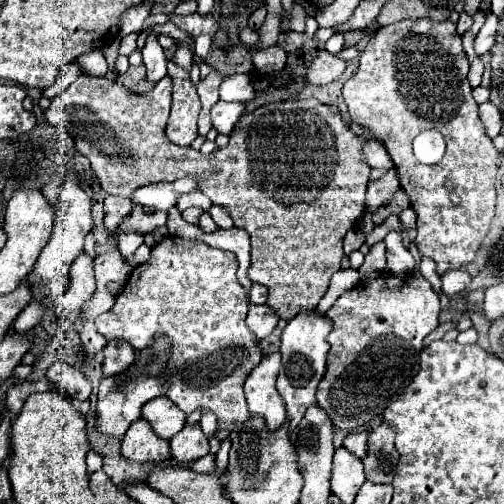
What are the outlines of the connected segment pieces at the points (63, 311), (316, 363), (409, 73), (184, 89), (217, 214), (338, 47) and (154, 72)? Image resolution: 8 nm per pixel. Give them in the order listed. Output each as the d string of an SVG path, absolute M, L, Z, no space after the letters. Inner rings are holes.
M80 255L72 265L72 285L70 291L54 303L58 321L70 321L74 331L82 329L82 311L84 305L96 293L94 279L94 259L88 255Z
M304 311L288 321L280 335L280 353L282 353L282 369L276 381L276 389L286 405L288 415L288 431L292 431L304 417L306 409L316 403L316 389L326 371L328 361L328 333L332 331L332 321L324 315L316 315L314 311Z
M406 19L406 21L398 21L398 23L394 23L394 25L378 27L378 31L374 33L374 37L366 43L364 51L360 53L358 71L344 83L344 89L342 89L342 95L344 95L344 101L346 101L348 111L350 111L350 115L352 115L352 121L356 121L356 123L360 123L362 127L370 129L370 131L376 135L376 139L382 141L384 147L388 149L388 153L390 153L390 157L392 157L392 161L394 161L394 167L396 167L396 171L398 171L402 189L404 189L406 195L410 197L410 203L412 203L412 207L414 207L414 211L416 211L416 215L418 215L418 227L416 227L418 237L416 237L416 247L418 247L418 251L420 251L424 257L430 257L430 259L436 263L438 275L442 275L442 273L450 271L450 269L460 269L460 267L464 267L466 263L474 261L476 251L480 249L480 245L482 245L482 241L484 241L484 237L486 237L486 233L488 233L490 221L492 221L492 217L494 217L494 207L496 207L498 151L496 151L496 147L492 145L492 139L486 135L484 125L482 125L482 121L480 121L480 117L478 117L478 103L474 101L474 97L472 97L472 87L470 87L470 83L468 83L468 79L466 79L468 69L470 69L468 57L466 57L466 53L464 53L464 49L462 49L462 39L460 39L460 35L456 33L456 23L452 23L452 21L432 23L432 21L428 21L428 19L416 19L416 21ZM450 125L458 125L460 133L448 133ZM426 129L438 129L438 131L444 135L446 145L448 145L448 153L446 153L436 165L424 165L424 163L416 161L416 157L414 157L414 153L412 153L412 141L414 141L414 137L416 137L418 133L426 131Z
M170 59L168 63L170 63L168 77L172 79L174 91L172 91L172 109L166 127L166 137L176 145L190 145L198 137L196 121L200 111L200 99L196 87L190 81L188 71L178 67L174 59Z
M212 205L212 207L210 207L210 215L212 215L212 219L214 219L222 229L232 229L232 227L234 227L234 221L232 221L230 213L228 213L224 207Z
M334 33L334 35L326 41L326 51L330 51L332 55L338 55L338 53L342 51L342 47L344 47L344 37L342 37L342 33Z
M150 35L144 49L142 49L142 57L144 57L144 67L146 67L146 79L152 83L158 83L158 79L166 77L166 53L164 49L158 45L156 35Z

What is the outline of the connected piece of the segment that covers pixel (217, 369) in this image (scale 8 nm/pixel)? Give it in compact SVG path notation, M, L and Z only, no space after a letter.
M170 235L152 249L148 263L134 267L122 293L116 295L114 307L108 313L96 317L96 329L106 337L106 341L122 339L136 351L148 349L156 337L166 335L170 339L170 355L164 397L172 399L186 415L196 409L212 411L218 419L218 425L226 431L234 431L250 417L242 385L250 371L264 359L256 335L246 325L248 299L236 279L236 271L238 259L232 251L214 249L202 241Z

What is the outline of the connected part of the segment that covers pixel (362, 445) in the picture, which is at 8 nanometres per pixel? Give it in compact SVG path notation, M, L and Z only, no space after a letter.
M362 431L362 433L350 433L344 441L344 447L354 453L356 457L364 459L366 457L366 451L368 451L368 431Z

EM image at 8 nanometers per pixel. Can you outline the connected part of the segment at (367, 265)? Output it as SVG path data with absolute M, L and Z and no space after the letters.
M382 241L376 243L376 245L370 249L370 253L366 255L362 267L358 269L362 281L366 281L366 279L374 279L374 277L378 277L378 275L384 273L384 263L386 263L384 253L386 253L386 247L384 247Z

